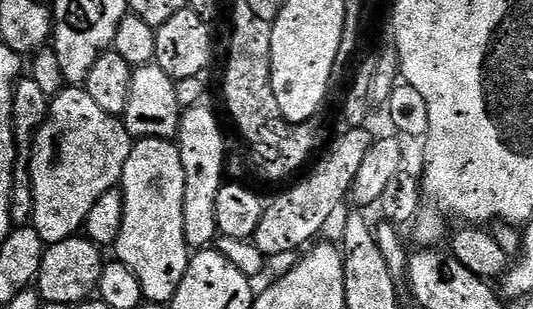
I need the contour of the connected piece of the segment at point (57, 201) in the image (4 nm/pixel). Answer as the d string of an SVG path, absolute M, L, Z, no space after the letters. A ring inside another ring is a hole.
M67 86L59 96L50 102L50 113L44 126L34 140L34 149L30 155L30 173L32 174L32 198L34 214L32 226L40 234L42 243L49 246L64 242L70 236L77 236L83 231L92 206L100 202L108 190L119 187L124 174L124 162L132 147L132 138L125 123L112 114L104 114L99 102L86 93L85 87Z

